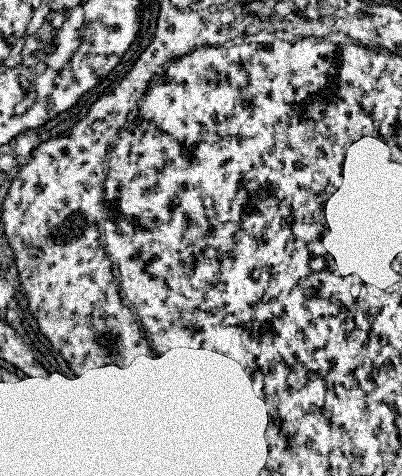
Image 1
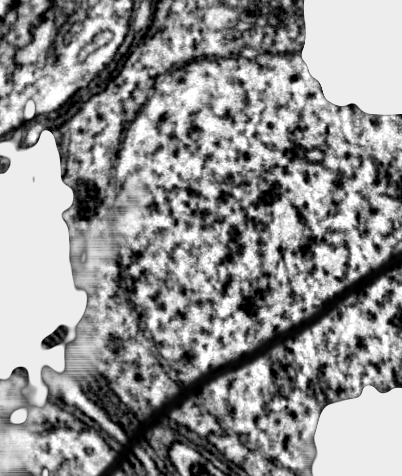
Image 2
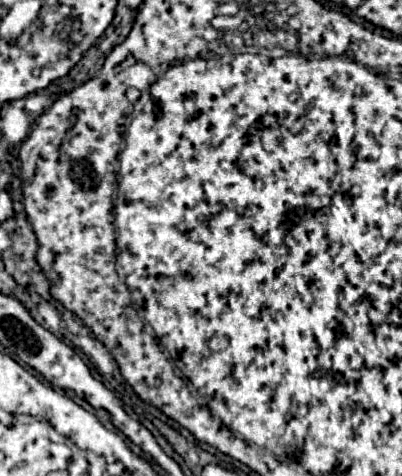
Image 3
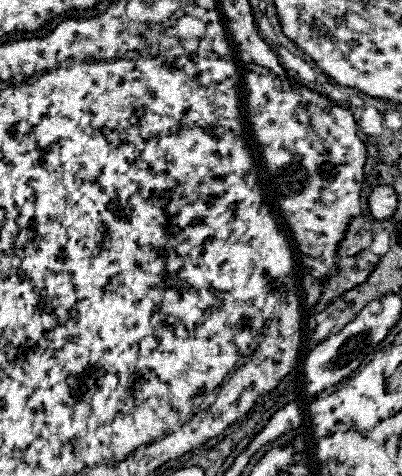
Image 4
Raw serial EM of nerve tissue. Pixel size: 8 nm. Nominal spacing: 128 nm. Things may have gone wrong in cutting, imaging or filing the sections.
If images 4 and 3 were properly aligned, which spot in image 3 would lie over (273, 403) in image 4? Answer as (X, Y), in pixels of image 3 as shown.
(147, 407)

